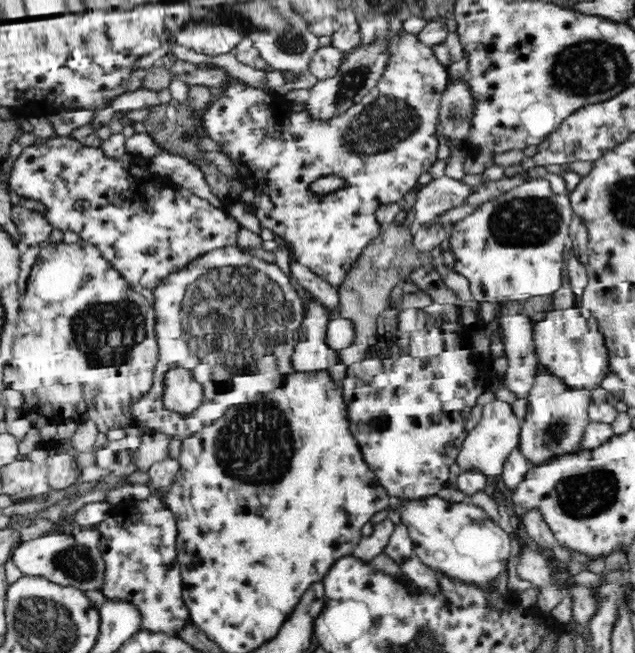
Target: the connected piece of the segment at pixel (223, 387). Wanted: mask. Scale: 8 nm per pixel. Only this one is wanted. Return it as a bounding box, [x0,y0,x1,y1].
[128,246,303,442]

